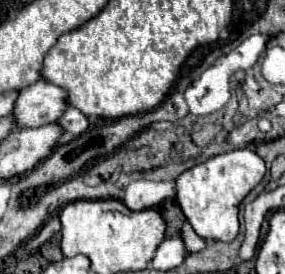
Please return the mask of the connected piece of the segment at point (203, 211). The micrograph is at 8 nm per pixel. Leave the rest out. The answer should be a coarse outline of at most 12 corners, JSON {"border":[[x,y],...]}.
{"border":[[236,148],[178,176],[198,236],[230,242],[264,160]]}

